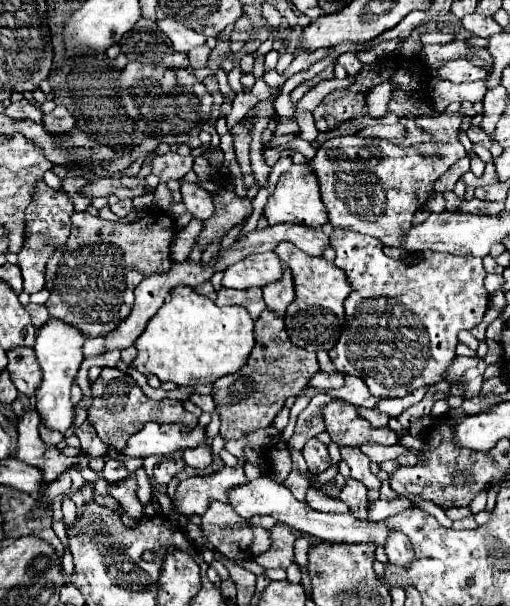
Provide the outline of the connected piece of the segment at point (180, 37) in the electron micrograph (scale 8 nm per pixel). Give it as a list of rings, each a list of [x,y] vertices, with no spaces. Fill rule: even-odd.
[[[172,18],[158,20],[158,28],[172,40],[172,46],[176,52],[190,52],[192,48],[206,42],[206,36],[182,26],[180,22],[176,22]]]

